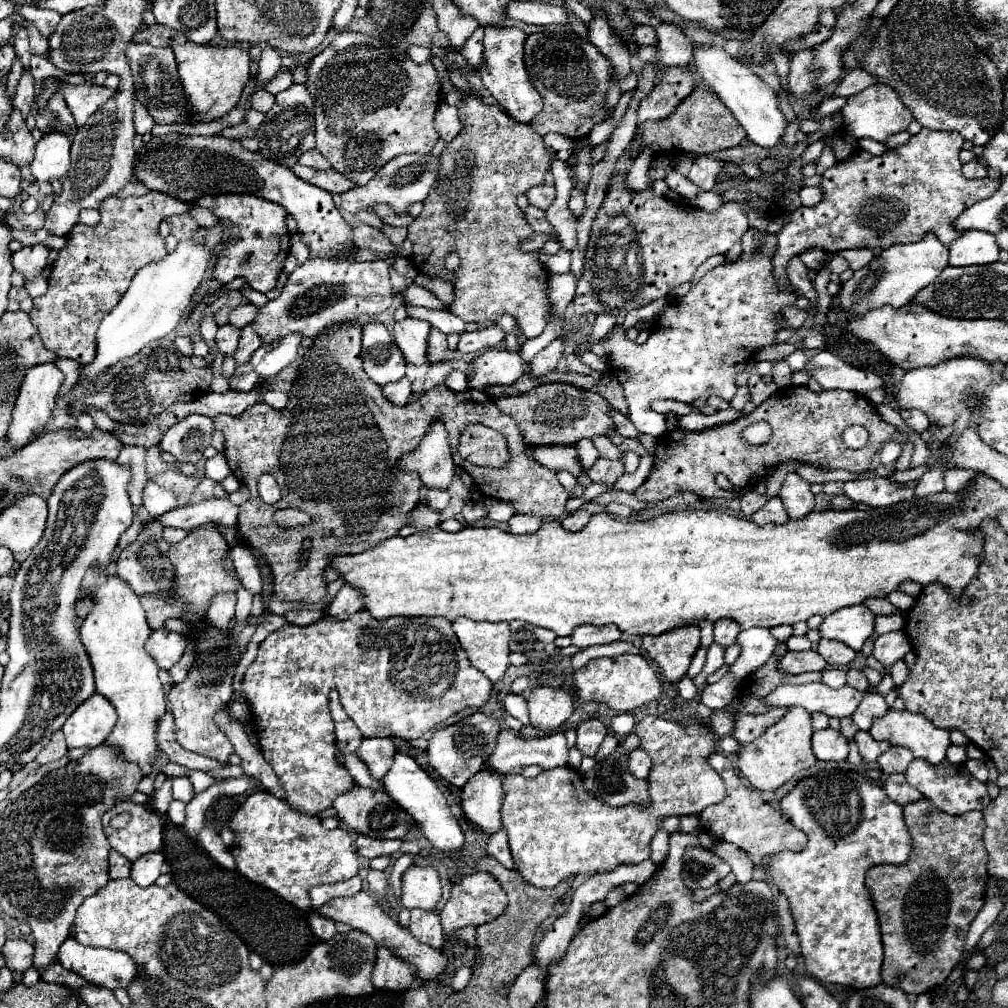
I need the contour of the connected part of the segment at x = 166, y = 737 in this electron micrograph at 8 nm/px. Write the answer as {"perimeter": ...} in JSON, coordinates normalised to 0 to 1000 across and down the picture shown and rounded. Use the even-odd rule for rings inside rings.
{"perimeter":[[[166,706],[160,716],[158,716],[158,724],[156,724],[156,736],[158,742],[166,748],[166,752],[174,758],[186,760],[189,764],[201,764],[201,766],[211,766],[211,764],[219,764],[223,758],[219,758],[217,754],[182,744],[180,738],[174,732],[174,716],[172,716],[172,708]]]}

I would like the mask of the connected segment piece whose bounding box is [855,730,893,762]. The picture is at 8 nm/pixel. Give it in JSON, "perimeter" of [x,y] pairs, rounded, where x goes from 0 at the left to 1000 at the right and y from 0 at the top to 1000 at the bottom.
{"perimeter":[[[852,724],[848,728],[848,736],[850,736],[852,748],[856,750],[858,756],[868,756],[876,746],[880,746],[886,740],[884,736],[870,736],[870,734],[866,734],[864,728],[856,726],[856,724]]]}

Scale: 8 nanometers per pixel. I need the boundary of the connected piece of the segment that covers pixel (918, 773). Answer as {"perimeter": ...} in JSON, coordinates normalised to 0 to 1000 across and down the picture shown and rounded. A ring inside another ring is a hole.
{"perimeter":[[[906,754],[902,758],[898,770],[900,770],[900,776],[916,788],[916,792],[924,794],[938,808],[947,810],[947,808],[957,808],[961,804],[975,804],[983,796],[977,778],[971,776],[969,772],[965,772],[965,768],[951,768],[951,764],[953,764],[953,760],[943,758],[943,756],[934,756],[930,760],[922,760],[918,754]]]}

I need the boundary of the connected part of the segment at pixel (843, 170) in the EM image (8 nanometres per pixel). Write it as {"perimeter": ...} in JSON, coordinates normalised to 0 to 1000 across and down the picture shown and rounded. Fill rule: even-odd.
{"perimeter":[[[914,127],[914,131],[908,133],[908,135],[904,135],[904,139],[902,139],[900,143],[896,143],[896,145],[892,145],[892,147],[888,147],[888,149],[882,149],[882,151],[876,153],[876,155],[864,155],[864,153],[858,151],[858,149],[850,149],[850,151],[846,151],[840,159],[834,159],[834,161],[830,161],[826,167],[818,169],[818,171],[816,171],[816,181],[814,181],[816,198],[814,198],[811,204],[807,204],[807,206],[799,206],[799,204],[791,206],[791,208],[787,210],[787,214],[785,214],[785,220],[771,232],[773,242],[771,242],[771,250],[767,252],[767,258],[765,258],[765,260],[767,260],[767,272],[771,272],[771,284],[775,284],[775,288],[783,288],[785,292],[789,292],[787,286],[783,284],[783,276],[781,276],[781,272],[779,272],[779,264],[783,262],[783,258],[787,258],[789,254],[793,254],[795,250],[799,250],[799,248],[803,248],[803,246],[814,246],[814,248],[818,248],[818,250],[822,250],[822,252],[834,250],[834,248],[838,248],[838,246],[882,246],[884,242],[890,242],[890,240],[910,240],[910,238],[914,238],[920,230],[926,230],[926,232],[930,232],[930,236],[932,236],[934,240],[943,242],[943,238],[947,238],[947,236],[951,234],[951,230],[943,226],[943,220],[945,220],[957,206],[965,204],[967,200],[971,200],[971,198],[975,198],[975,196],[981,196],[981,194],[991,187],[991,179],[981,179],[981,177],[977,177],[977,179],[959,179],[959,177],[955,177],[955,173],[953,173],[955,161],[953,161],[951,155],[949,155],[951,149],[953,149],[953,145],[955,145],[955,137],[953,137],[953,133],[949,133],[949,131],[932,131],[932,129]]]}

